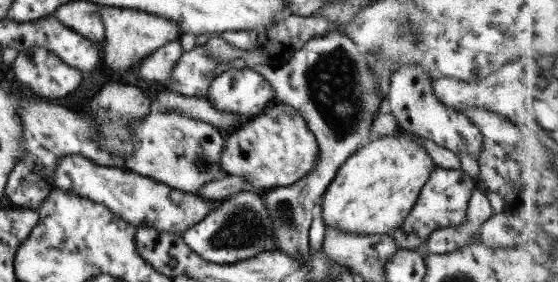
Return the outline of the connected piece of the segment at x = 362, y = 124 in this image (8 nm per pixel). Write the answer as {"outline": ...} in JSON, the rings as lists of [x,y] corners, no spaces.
{"outline":[[[336,29],[326,35],[312,37],[302,49],[294,52],[294,55],[283,66],[273,68],[271,65],[254,65],[253,70],[266,77],[266,81],[272,85],[276,93],[277,102],[291,105],[304,117],[308,128],[316,136],[318,142],[319,159],[314,169],[288,187],[280,186],[267,190],[264,195],[264,203],[274,227],[274,239],[280,251],[286,252],[292,258],[306,260],[310,254],[308,243],[308,230],[315,215],[316,202],[326,193],[328,185],[336,177],[340,166],[346,162],[357,150],[358,145],[364,139],[375,139],[377,134],[372,132],[372,122],[379,113],[382,96],[378,90],[378,80],[374,70],[370,68],[367,55],[363,54],[359,47],[348,36],[338,33]]]}

